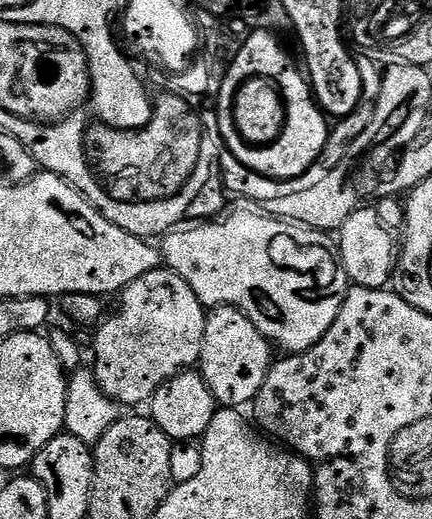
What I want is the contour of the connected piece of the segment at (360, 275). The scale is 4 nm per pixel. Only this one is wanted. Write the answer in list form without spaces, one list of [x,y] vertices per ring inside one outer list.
[[[395,198],[380,199],[376,204],[358,207],[337,236],[337,249],[348,279],[370,290],[384,289],[393,278],[406,227],[406,213]]]

